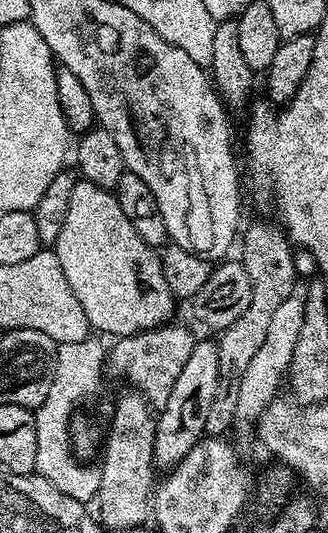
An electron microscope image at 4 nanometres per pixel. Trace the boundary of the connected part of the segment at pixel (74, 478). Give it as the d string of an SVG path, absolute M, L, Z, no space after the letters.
M89 337L82 341L70 341L57 346L54 385L50 385L50 393L46 401L42 401L42 405L34 411L38 433L36 471L43 479L50 481L50 485L66 493L66 497L74 497L74 501L85 505L95 500L100 473L95 466L81 461L72 454L70 428L78 411L76 406L83 399L90 398L100 387L100 373L104 373L106 369L106 343L103 343L105 342L103 338L100 339Z

